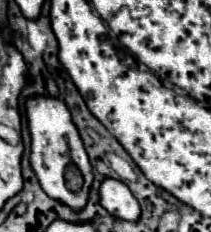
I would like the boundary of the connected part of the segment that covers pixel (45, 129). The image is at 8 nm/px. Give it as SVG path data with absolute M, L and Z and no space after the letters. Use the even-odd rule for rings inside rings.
M34 96L34 98L26 100L26 116L28 116L30 136L32 136L30 162L32 162L32 170L36 172L38 180L40 180L42 190L50 198L60 200L74 210L82 210L82 206L86 204L86 198L88 198L88 188L92 184L92 168L90 168L90 162L88 162L88 154L82 146L82 140L78 136L78 130L70 120L68 106L60 98ZM68 164L74 164L76 168L80 168L80 172L84 176L84 190L78 190L78 192L68 190L68 186L66 186Z

